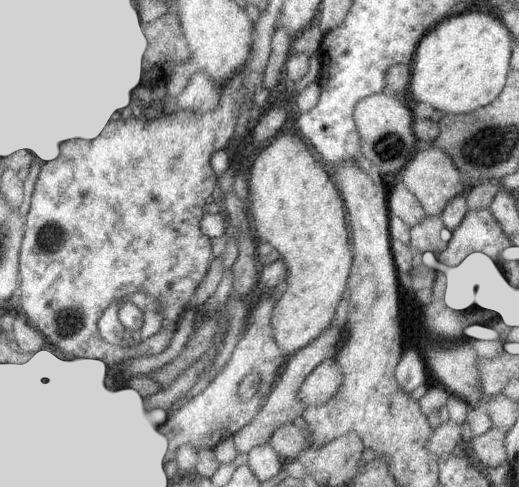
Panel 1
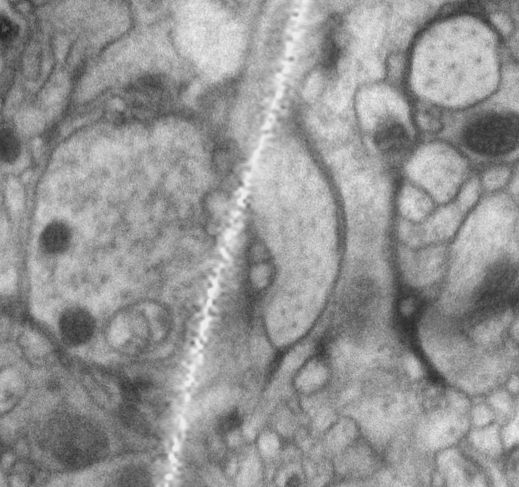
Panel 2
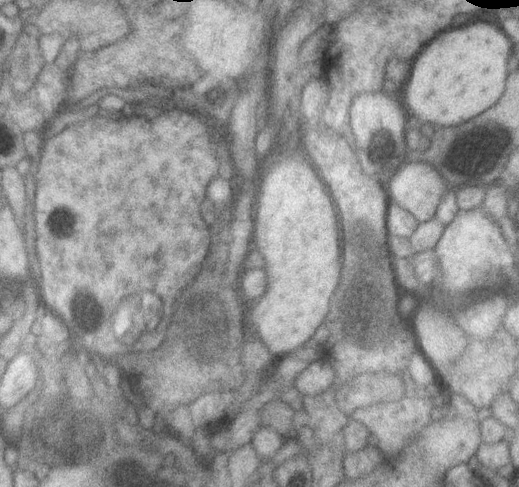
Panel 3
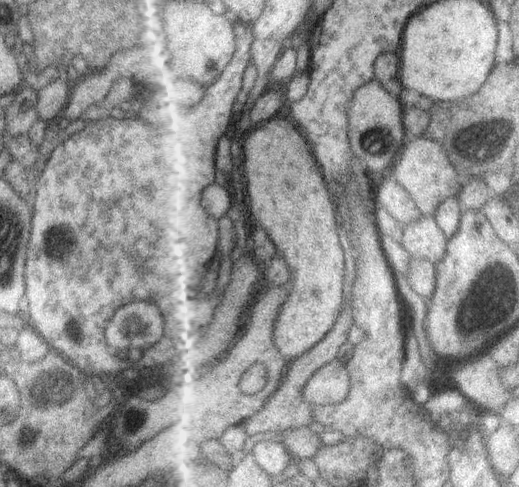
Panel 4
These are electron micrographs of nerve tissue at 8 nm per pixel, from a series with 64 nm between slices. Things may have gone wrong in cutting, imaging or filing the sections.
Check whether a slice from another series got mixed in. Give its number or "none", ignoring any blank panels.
none

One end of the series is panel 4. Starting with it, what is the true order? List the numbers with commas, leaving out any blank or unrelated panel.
4, 1, 2, 3

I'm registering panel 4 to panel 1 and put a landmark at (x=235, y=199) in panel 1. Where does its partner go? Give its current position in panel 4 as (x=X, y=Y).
(x=234, y=173)

